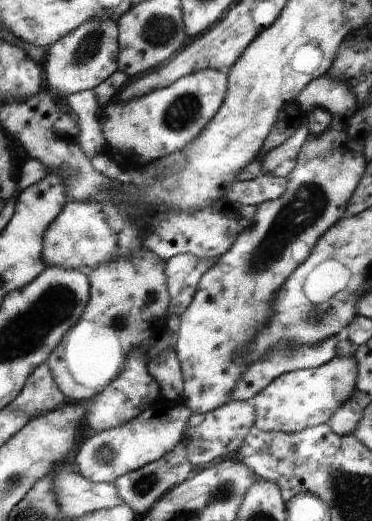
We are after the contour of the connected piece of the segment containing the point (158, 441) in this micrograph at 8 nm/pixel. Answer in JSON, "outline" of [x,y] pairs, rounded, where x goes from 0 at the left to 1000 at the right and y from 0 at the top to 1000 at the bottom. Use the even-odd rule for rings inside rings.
{"outline":[[[489,772],[444,789],[392,783],[374,800],[358,802],[341,814],[231,839],[218,850],[218,860],[199,873],[194,889],[212,910],[237,917],[239,925],[306,927],[315,917],[444,877],[444,871],[460,869],[484,854],[492,848],[495,831],[503,829],[516,793],[516,787]]]}

